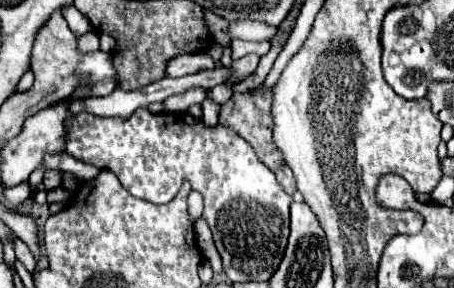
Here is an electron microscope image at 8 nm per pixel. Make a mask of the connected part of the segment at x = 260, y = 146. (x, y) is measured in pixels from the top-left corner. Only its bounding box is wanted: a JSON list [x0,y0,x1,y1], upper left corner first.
[219,90,285,170]

